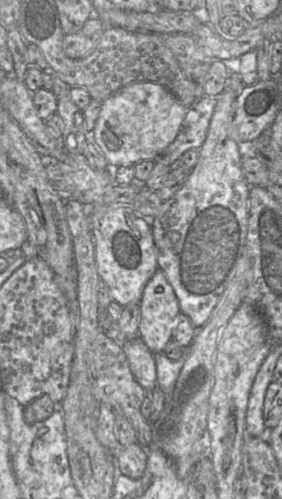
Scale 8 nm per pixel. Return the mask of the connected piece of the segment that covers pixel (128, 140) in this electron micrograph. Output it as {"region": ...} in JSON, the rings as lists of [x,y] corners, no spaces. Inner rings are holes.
{"region":[[[152,82],[132,83],[102,102],[91,135],[103,152],[108,169],[156,160],[175,140],[186,112],[178,98],[164,86]]]}

